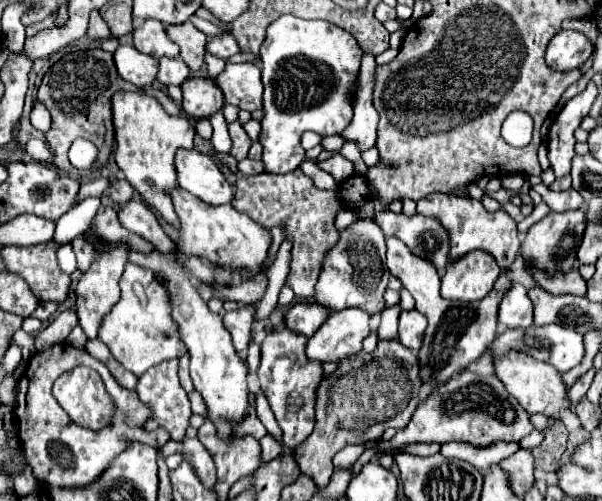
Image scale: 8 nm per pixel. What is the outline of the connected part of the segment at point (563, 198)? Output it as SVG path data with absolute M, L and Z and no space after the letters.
M540 183L540 185L534 185L532 187L536 193L542 195L542 201L550 207L550 211L554 213L564 213L564 211L574 211L574 209L580 209L584 207L584 199L574 191L552 191L548 185Z

